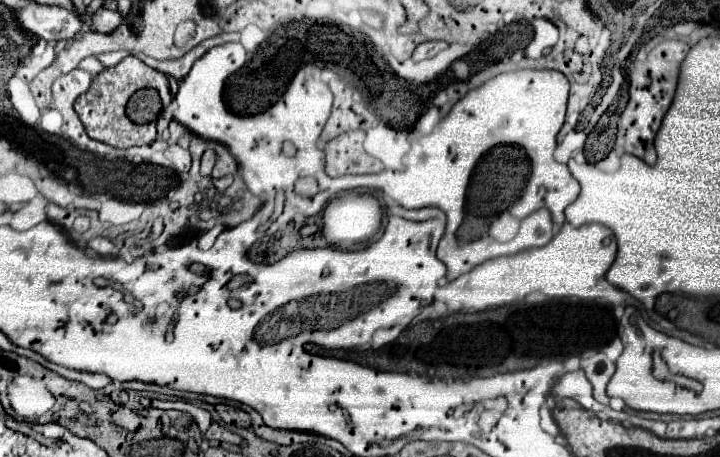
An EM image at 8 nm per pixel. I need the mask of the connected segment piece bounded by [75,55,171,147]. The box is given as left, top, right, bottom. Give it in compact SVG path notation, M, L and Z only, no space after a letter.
M127 55L123 61L119 61L115 67L103 69L101 73L95 75L91 87L87 93L79 95L79 99L75 101L75 113L79 115L87 135L91 139L97 139L101 143L107 143L111 147L135 147L135 145L147 145L155 141L155 123L147 123L147 125L137 125L131 123L127 119L127 115L123 115L123 107L127 103L127 99L143 87L153 87L159 91L161 95L161 103L163 107L167 107L171 103L171 93L169 87L159 87L159 83L155 83L155 79L159 79L159 71L147 67L143 61L139 61L133 55Z

